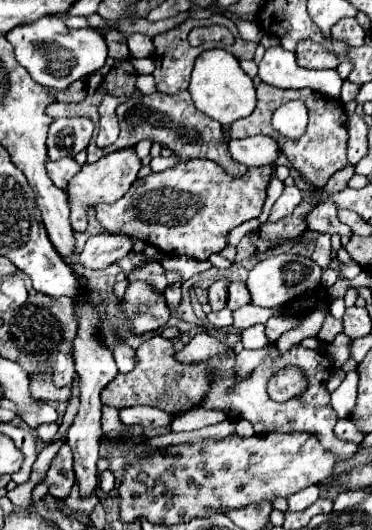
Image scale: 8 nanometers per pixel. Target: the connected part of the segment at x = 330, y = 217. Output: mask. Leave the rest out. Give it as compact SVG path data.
M326 201L326 203L320 203L308 217L306 217L306 223L312 231L320 231L320 233L338 233L338 235L348 235L352 237L352 229L344 223L340 223L340 219L336 217L338 215L338 207L334 201Z

